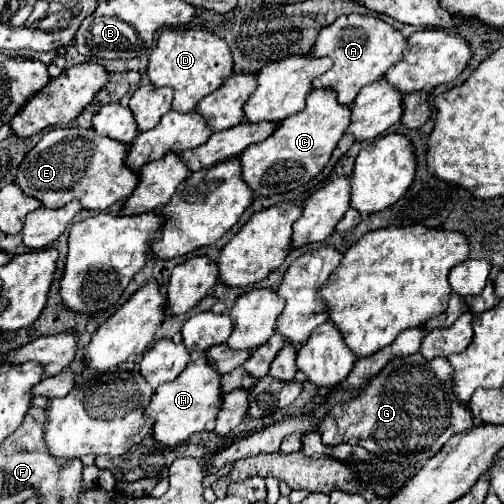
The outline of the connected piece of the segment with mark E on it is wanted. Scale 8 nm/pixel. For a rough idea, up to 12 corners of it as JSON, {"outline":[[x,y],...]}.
{"outline":[[54,128],[16,184],[46,208],[126,200],[128,144]]}

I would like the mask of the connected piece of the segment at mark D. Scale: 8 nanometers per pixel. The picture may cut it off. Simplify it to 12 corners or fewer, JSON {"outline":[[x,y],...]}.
{"outline":[[166,28],[148,60],[172,110],[192,112],[232,74],[208,30]]}

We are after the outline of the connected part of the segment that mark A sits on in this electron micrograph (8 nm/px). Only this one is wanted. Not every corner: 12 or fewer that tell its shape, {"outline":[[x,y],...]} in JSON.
{"outline":[[340,16],[312,56],[334,66],[314,88],[350,106],[408,42],[378,16]]}

